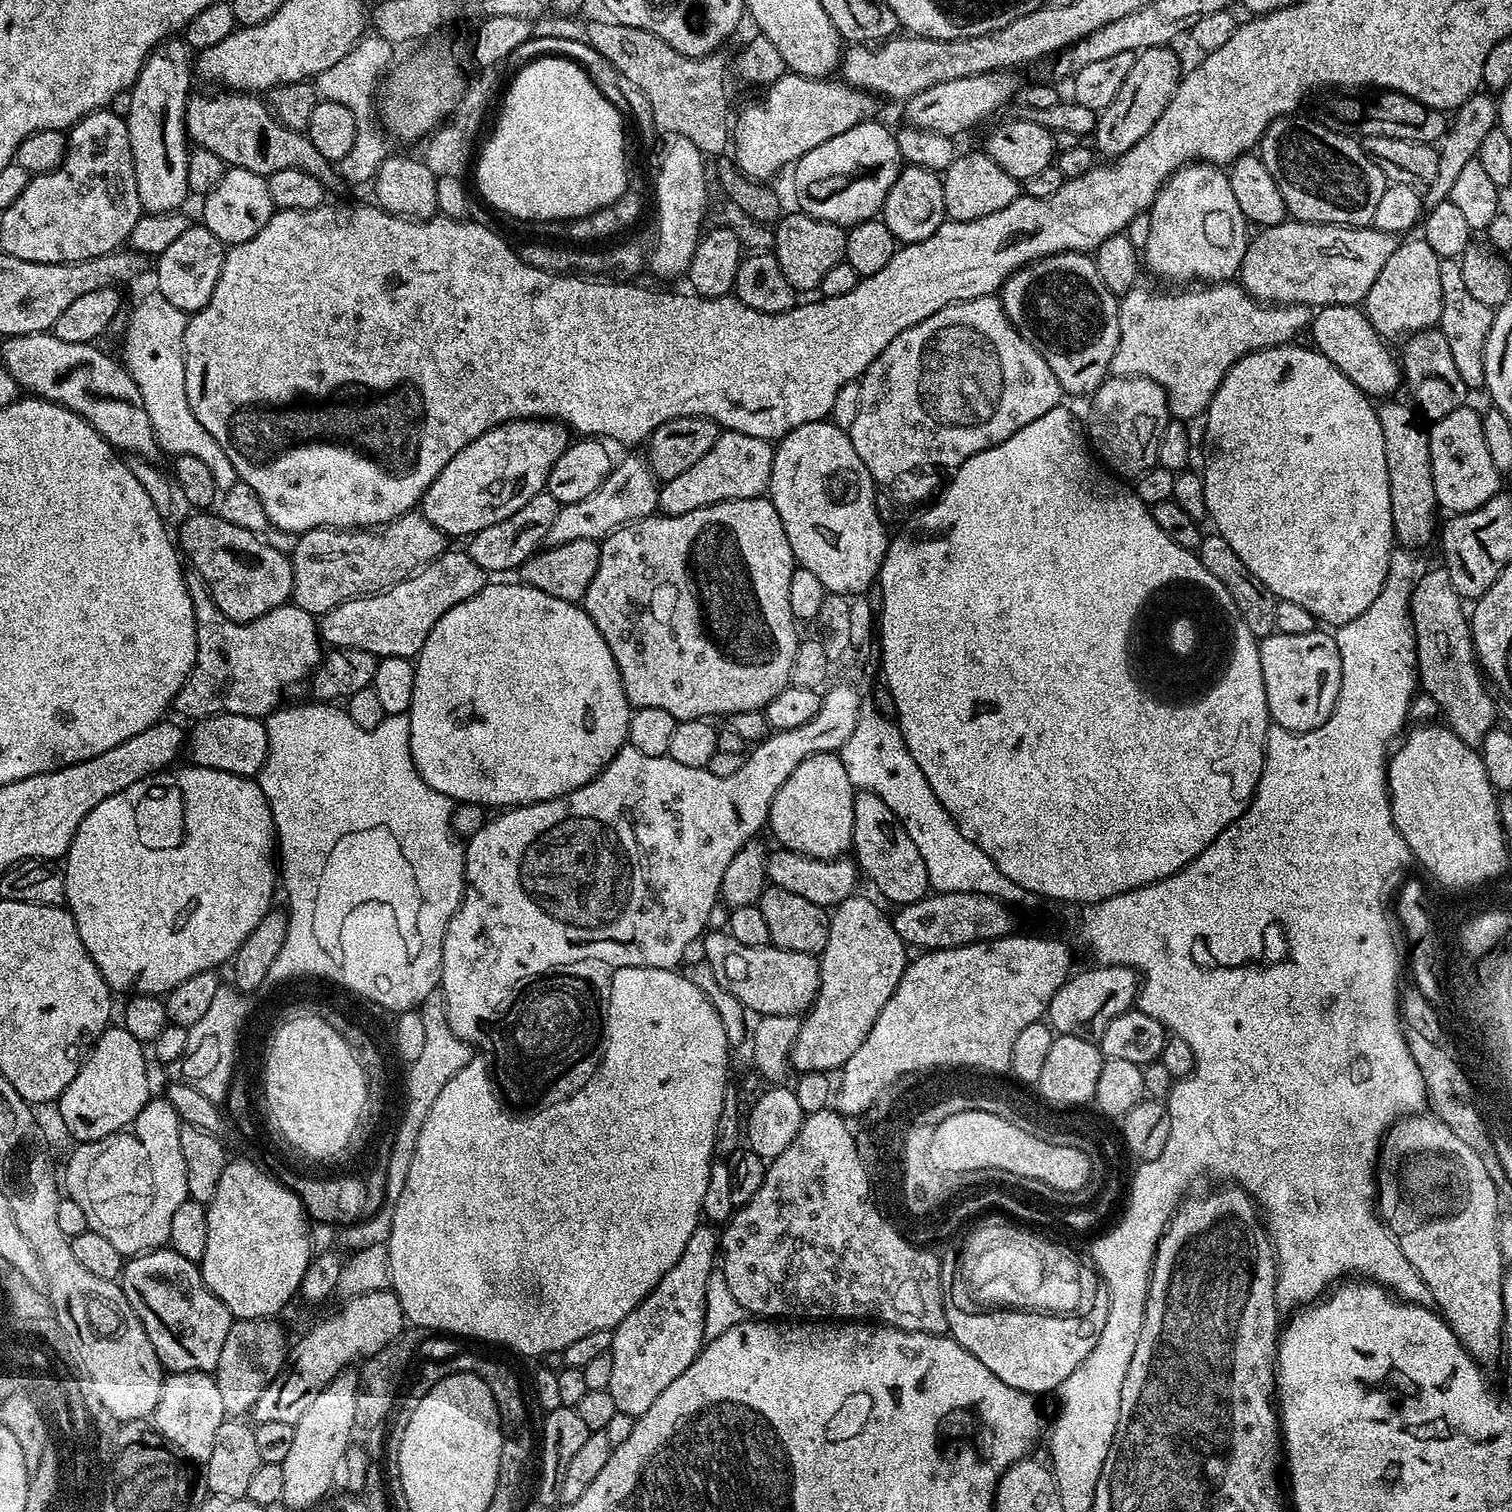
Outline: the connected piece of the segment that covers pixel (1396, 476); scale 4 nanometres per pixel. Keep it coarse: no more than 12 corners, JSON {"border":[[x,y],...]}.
{"border":[[1396,398],[1375,405],[1392,530],[1433,543],[1438,505],[1428,433]]}

